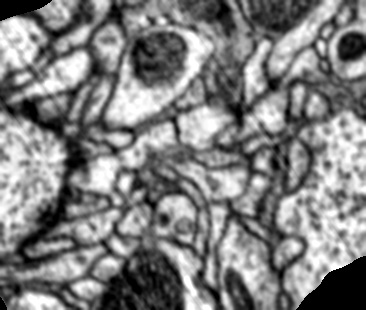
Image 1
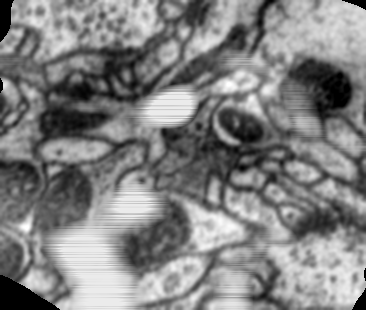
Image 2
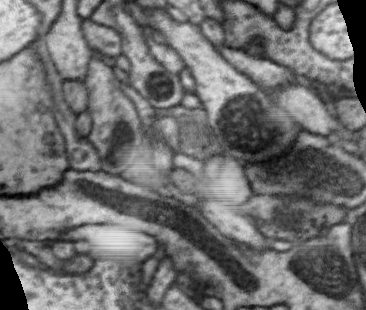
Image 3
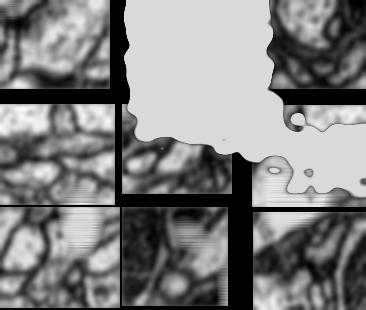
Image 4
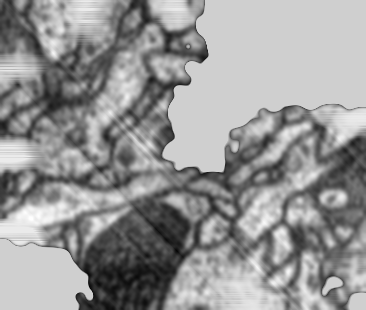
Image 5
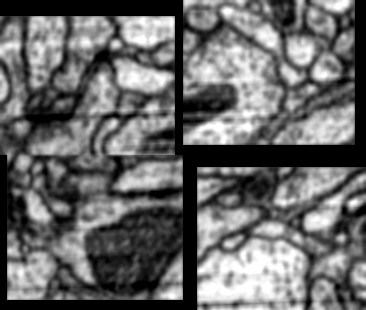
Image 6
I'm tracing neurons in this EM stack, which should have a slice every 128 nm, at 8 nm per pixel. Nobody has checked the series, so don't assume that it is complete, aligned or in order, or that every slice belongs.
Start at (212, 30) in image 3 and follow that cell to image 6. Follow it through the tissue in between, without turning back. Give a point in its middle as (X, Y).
(357, 202)

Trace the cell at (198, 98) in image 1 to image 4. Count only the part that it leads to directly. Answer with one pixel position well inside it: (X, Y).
(101, 72)

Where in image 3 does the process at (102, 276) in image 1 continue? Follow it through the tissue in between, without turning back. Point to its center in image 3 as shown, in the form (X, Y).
(77, 97)

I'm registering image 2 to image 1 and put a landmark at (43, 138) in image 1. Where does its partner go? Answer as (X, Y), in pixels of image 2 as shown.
(264, 270)

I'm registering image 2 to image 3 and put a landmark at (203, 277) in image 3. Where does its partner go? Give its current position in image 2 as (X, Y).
(76, 93)

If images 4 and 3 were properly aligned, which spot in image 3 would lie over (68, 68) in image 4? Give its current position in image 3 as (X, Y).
(241, 245)

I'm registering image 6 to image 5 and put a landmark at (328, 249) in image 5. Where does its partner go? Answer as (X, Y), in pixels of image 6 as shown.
(342, 260)

